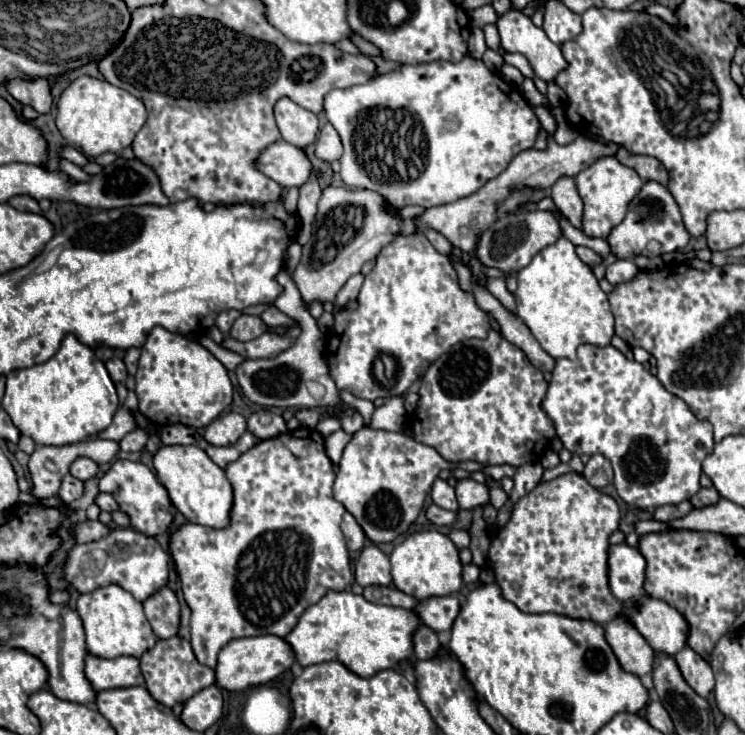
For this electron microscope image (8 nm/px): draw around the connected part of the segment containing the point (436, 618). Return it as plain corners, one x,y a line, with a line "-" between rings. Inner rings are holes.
445,595
445,597
429,597
419,603
415,609
421,621
431,627
433,631
451,631
455,617
459,615
461,603
455,595

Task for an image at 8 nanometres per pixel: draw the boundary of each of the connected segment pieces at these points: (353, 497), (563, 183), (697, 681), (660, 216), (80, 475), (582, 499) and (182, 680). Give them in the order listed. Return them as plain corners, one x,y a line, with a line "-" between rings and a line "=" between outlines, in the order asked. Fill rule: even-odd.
363,427
351,437
351,441
343,449
337,479
333,485
333,497
343,503
343,507
357,519
357,523
363,527
365,535
371,541
389,543
401,537
423,511
425,499
439,471
456,467
469,472
481,471
498,481
503,477
512,478
516,471
510,465
479,465
475,461
449,463
433,447
409,439
403,433
=
561,177
553,187
551,187
551,199
555,201
557,209
575,225
581,229
581,215
583,215
583,203
575,187
573,177
=
683,647
677,655
675,661
685,677
685,681
701,695
701,697
709,697
709,693
713,691
713,671
709,667
709,663
699,657
691,647
=
647,181
643,185
641,193
631,201
623,223
611,231
607,241
611,245
611,251
619,259
631,259
635,255
657,257
657,255
665,255
665,253
683,249
689,243
689,233
683,227
679,207
677,207
673,195
669,193
669,189
657,181
-
649,241
655,241
657,247
647,247
=
79,457
79,459
75,459
73,461
73,465
71,465
71,475
73,477
77,477
77,479
81,479
81,481
87,481
87,479
93,479
95,475
97,475
97,471
99,471
99,465
97,463
93,463
93,459
87,459
87,457
=
567,473
551,481
541,481
513,505
505,527
491,535
489,563
503,597
525,613
557,613
571,619
607,625
623,609
621,601
613,597
607,579
609,537
619,529
619,521
621,513
615,499
591,487
583,475
=
177,635
169,637
169,639
159,639
153,649
143,653
143,657
141,657
141,673
145,677
145,685
147,685
149,693
159,703
163,703
165,707
173,707
177,703
185,703
197,691
201,691
201,689
205,689
209,685
217,685
215,671
205,667
205,665
201,665
195,659
189,641
183,639
183,637
177,637

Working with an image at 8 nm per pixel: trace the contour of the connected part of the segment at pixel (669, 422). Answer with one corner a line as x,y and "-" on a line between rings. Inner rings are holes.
583,343
577,349
577,359
555,359
541,409
553,421
557,439
567,451
571,451
573,455
601,453
611,461
615,471
613,485
617,489
617,495
629,507
653,513
663,505
679,505
681,501
697,495
697,491
701,489
701,463
707,455
713,453
711,423
697,419
683,399
677,399
677,395
665,391
655,375
651,375
641,363
627,359
613,345
597,347

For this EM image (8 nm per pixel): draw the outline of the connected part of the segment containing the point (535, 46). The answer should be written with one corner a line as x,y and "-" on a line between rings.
517,9
507,11
503,17
497,19
497,29
499,29
499,35
501,35
501,47
509,53
521,53
523,57
527,57
535,77
543,79
545,83
555,81
555,77
567,67
567,61
561,53
561,47
557,43
549,41
545,31
541,27
535,27
533,21
527,15
523,15
521,11
517,11

